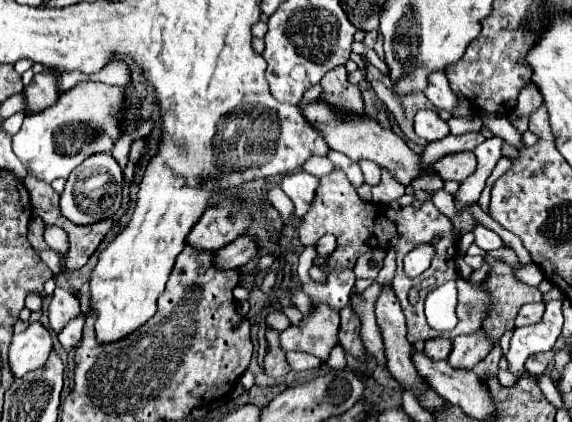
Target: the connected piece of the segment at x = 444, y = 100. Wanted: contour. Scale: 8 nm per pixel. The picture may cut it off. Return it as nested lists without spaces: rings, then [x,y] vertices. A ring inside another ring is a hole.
[[[436,70],[434,74],[430,74],[430,82],[424,90],[426,98],[436,106],[436,108],[446,108],[446,110],[454,110],[458,98],[452,94],[450,86],[448,86],[448,78],[442,70]]]

